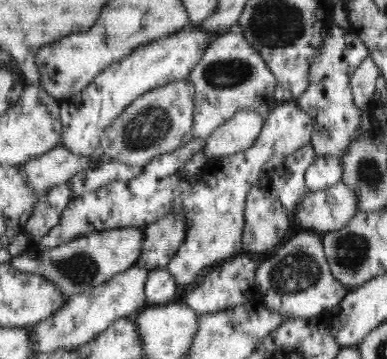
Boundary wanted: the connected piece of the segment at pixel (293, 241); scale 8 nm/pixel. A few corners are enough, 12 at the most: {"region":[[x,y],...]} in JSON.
{"region":[[295,234],[255,283],[284,319],[329,312],[349,292],[321,234]]}

